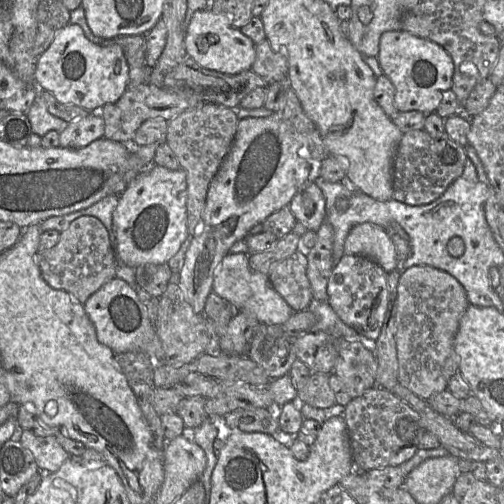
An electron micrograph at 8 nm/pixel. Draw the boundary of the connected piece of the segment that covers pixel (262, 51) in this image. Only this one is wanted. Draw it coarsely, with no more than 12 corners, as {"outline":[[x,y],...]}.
{"outline":[[267,39],[251,70],[269,82],[288,77],[286,58]]}

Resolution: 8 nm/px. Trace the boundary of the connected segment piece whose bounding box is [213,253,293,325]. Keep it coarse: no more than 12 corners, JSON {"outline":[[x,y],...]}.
{"outline":[[228,253],[213,291],[237,312],[283,325],[292,308],[249,253]]}

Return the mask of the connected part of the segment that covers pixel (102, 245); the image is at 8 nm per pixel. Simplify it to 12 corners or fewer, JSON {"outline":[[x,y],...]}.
{"outline":[[81,216],[36,261],[82,304],[116,277],[104,224]]}

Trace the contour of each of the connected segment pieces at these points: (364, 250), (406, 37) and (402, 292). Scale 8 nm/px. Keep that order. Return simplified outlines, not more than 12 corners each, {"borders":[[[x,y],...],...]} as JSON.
{"borders":[[[357,224],[344,254],[371,258],[387,273],[399,266],[387,231]],[[404,30],[380,37],[399,112],[436,112],[454,63]],[[413,265],[396,299],[398,381],[422,399],[459,371],[470,302],[451,274]]]}

